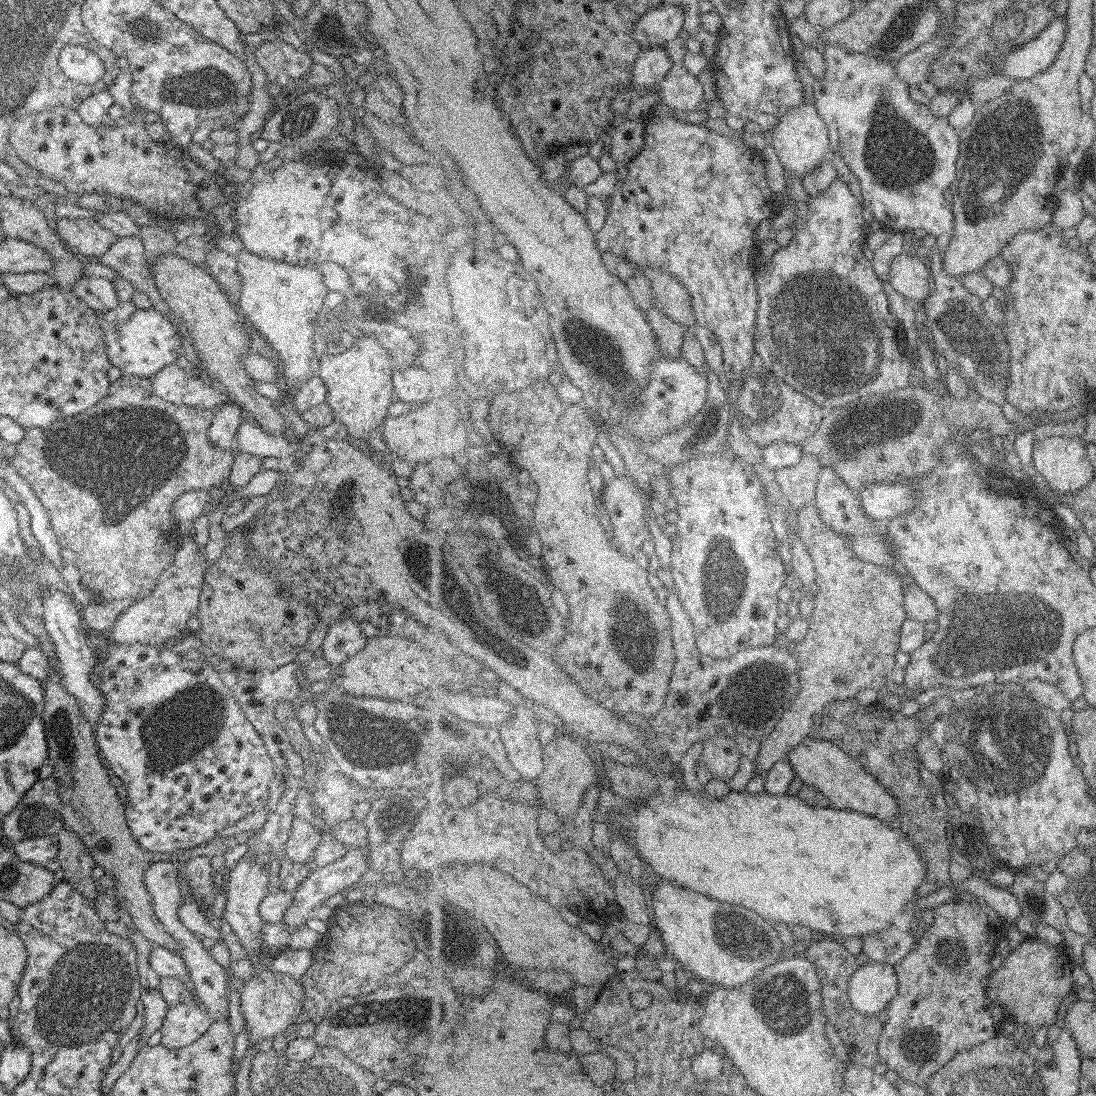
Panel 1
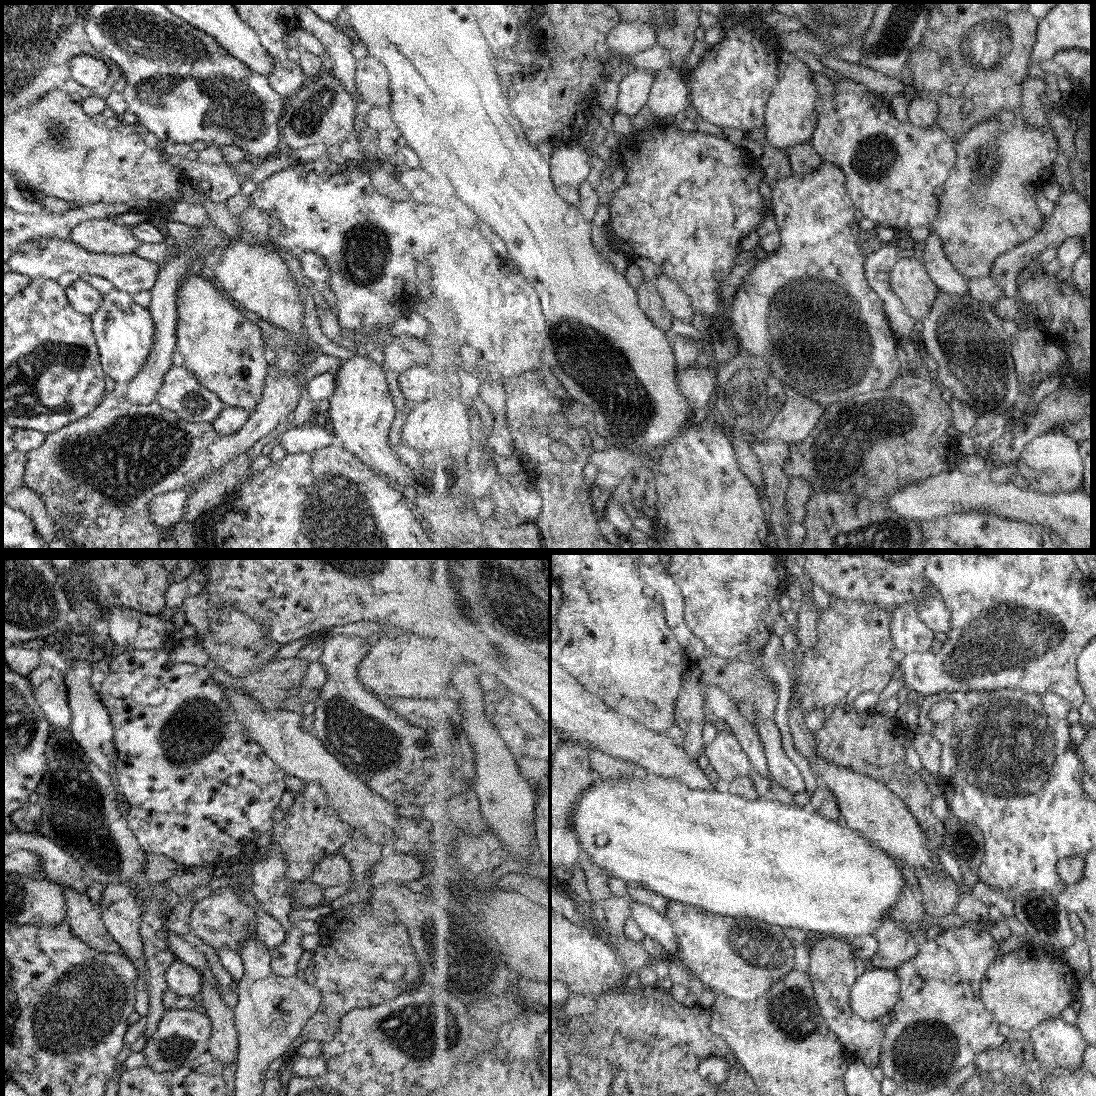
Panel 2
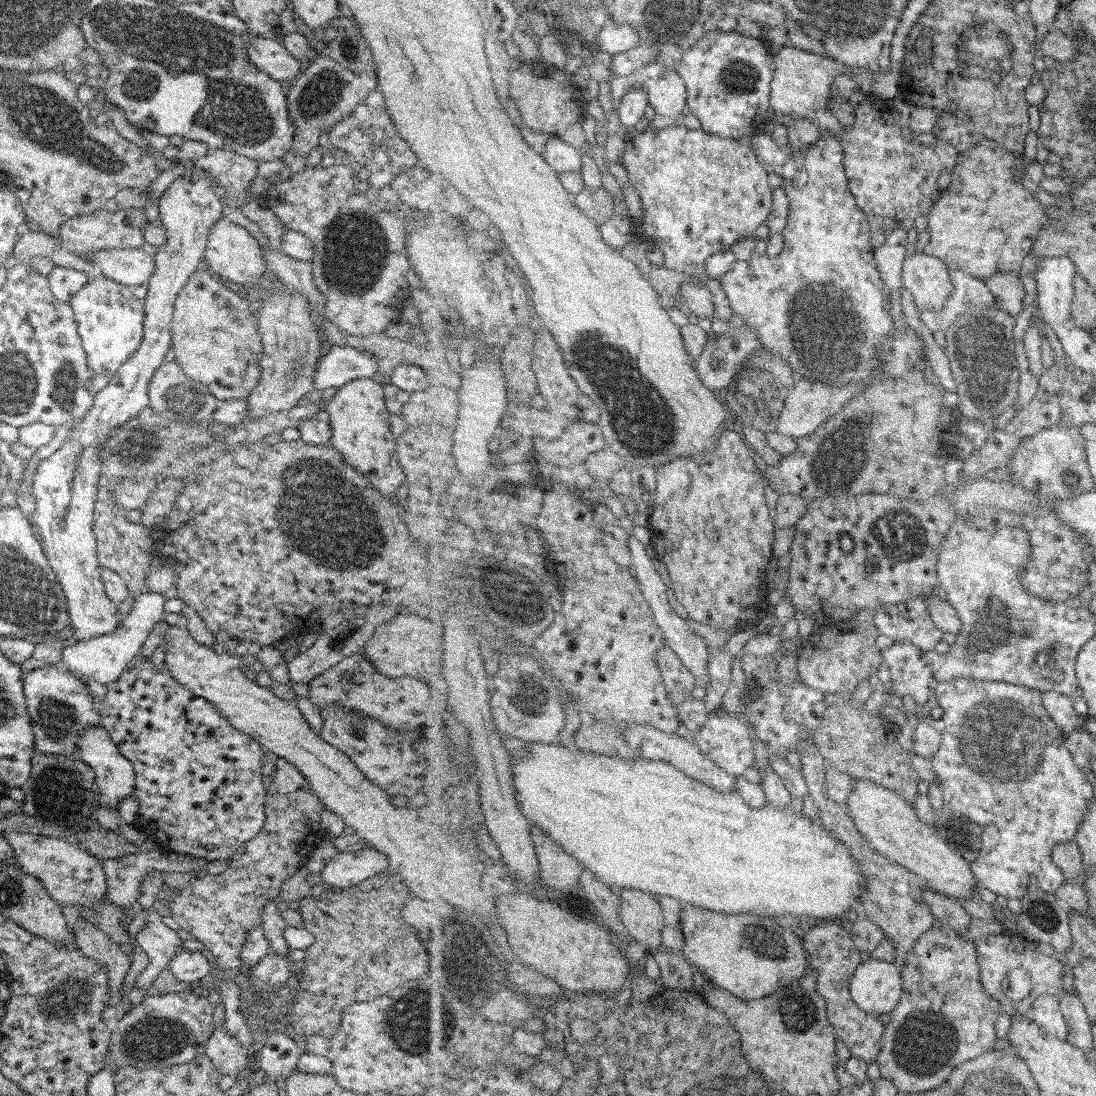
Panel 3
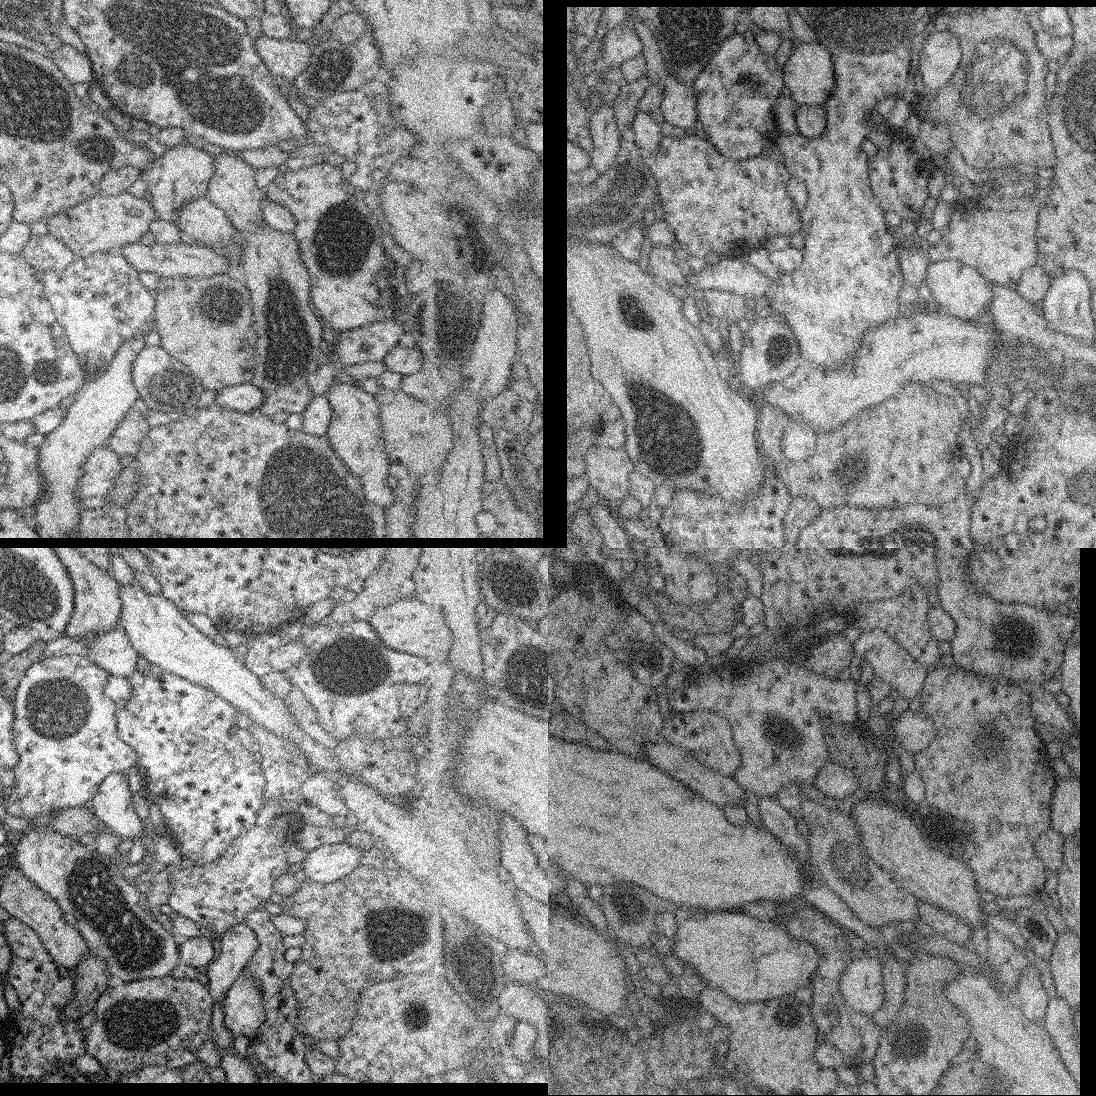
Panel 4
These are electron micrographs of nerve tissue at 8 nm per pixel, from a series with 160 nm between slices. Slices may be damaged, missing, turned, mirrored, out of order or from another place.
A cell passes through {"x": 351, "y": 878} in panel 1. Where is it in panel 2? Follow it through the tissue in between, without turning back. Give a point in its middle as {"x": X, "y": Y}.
{"x": 284, "y": 959}

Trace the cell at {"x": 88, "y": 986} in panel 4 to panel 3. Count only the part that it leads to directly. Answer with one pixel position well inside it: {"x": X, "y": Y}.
{"x": 89, "y": 941}

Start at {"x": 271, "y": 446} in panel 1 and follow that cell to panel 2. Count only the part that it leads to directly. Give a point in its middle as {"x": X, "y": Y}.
{"x": 302, "y": 439}

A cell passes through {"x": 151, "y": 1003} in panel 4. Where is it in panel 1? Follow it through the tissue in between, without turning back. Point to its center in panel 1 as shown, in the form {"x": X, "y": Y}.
{"x": 183, "y": 1024}

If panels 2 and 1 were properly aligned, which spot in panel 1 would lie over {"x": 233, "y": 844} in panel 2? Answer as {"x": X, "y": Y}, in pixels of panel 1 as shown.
{"x": 228, "y": 832}

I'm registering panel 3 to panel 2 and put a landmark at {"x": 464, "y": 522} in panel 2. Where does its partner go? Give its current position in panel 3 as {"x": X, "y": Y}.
{"x": 461, "y": 518}

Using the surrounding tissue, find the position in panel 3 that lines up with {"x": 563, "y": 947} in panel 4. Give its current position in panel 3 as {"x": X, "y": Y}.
{"x": 579, "y": 948}

